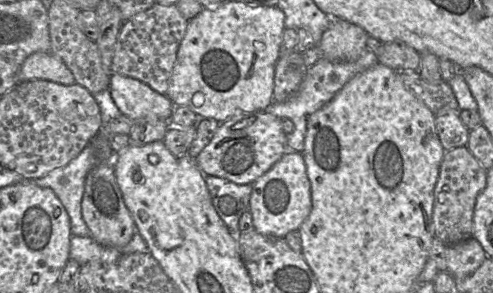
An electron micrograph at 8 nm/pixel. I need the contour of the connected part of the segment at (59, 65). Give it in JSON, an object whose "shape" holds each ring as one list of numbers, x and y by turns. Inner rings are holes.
{"shape":[[35,52,22,63,18,72,18,82,44,79,72,85,75,78,65,63,51,52]]}

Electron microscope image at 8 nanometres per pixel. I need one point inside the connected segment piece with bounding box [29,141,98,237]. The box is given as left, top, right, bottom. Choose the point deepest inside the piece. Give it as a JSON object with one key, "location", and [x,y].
{"location":[67,182]}

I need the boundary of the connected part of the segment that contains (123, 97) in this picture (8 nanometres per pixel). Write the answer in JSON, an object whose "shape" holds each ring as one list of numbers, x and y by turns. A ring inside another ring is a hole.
{"shape":[[113,73,109,91,121,114,132,121,171,120,172,101,136,78]]}

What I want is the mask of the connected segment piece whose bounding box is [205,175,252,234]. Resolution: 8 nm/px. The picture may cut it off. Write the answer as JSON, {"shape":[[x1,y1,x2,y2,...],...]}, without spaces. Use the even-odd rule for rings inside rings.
{"shape":[[205,175,213,207,231,233,238,233,241,215,249,210,251,184,236,184,225,178]]}

